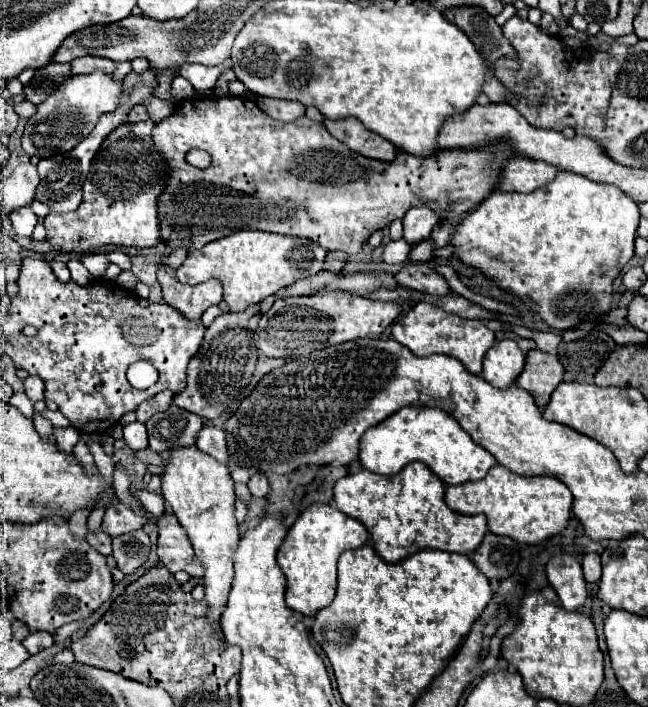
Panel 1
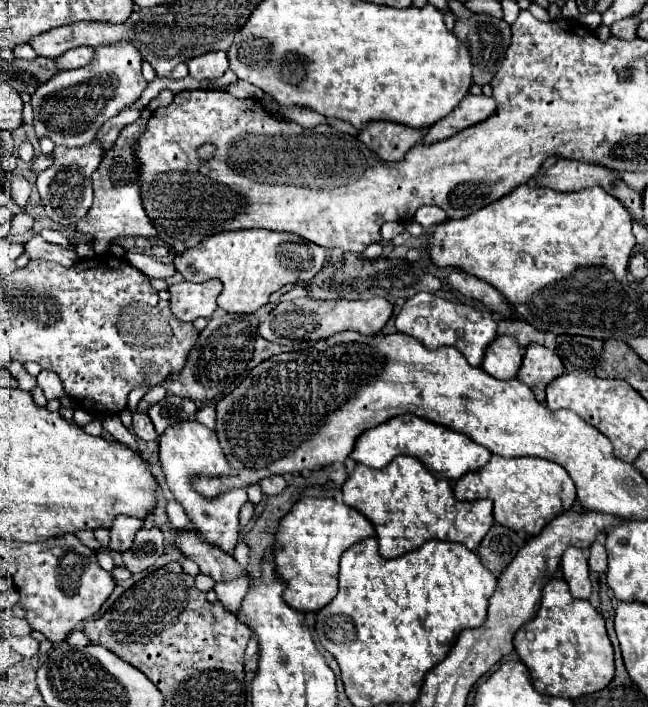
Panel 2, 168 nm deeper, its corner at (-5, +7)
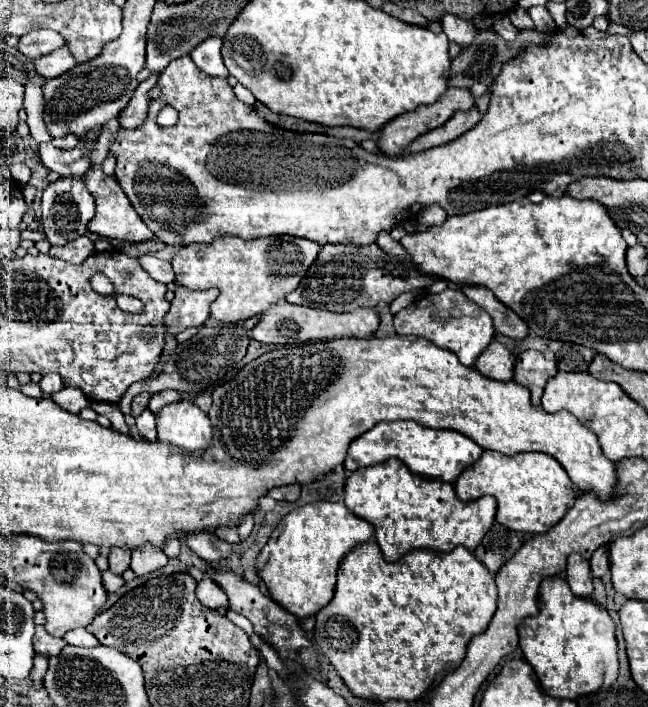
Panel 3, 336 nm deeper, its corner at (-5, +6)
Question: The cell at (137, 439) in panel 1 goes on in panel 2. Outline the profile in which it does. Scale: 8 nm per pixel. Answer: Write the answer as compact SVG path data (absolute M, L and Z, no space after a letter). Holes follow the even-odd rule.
M134 413L132 415L134 421L132 421L132 429L134 429L134 435L138 439L144 439L144 441L156 441L158 439L158 433L154 431L154 425L148 417L148 413Z

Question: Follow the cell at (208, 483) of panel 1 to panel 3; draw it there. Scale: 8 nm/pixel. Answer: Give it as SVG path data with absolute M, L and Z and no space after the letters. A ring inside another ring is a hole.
M192 400L166 404L158 416L158 440L184 450L206 450L212 440L210 418Z

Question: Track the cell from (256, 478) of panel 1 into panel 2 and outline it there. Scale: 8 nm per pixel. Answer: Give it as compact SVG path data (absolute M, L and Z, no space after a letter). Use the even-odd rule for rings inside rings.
M272 475L272 477L266 477L260 481L260 487L262 487L262 493L264 495L278 495L284 491L286 487L286 479L282 475Z

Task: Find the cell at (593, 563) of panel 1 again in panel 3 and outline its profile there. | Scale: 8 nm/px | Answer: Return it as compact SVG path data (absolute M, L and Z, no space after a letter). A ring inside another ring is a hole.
M598 548L590 558L590 566L592 566L592 574L596 578L602 578L604 574L608 574L608 550Z

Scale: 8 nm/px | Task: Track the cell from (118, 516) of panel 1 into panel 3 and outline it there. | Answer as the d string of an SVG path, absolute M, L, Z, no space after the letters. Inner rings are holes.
M112 548L108 562L110 562L110 572L114 572L116 576L122 576L122 572L130 568L130 552L122 548Z

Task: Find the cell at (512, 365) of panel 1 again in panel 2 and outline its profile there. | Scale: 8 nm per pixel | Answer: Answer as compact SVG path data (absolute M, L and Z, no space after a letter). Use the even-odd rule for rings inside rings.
M496 337L486 349L482 369L496 379L514 379L522 363L522 347L514 337Z

